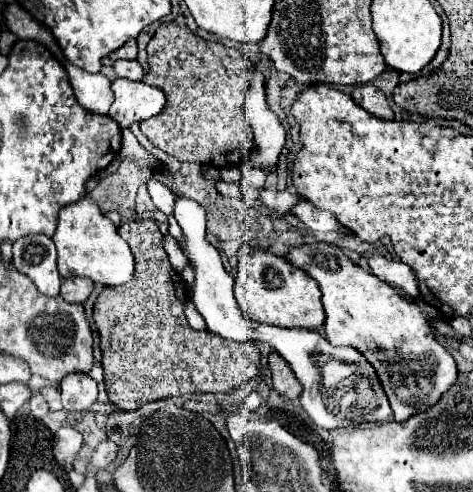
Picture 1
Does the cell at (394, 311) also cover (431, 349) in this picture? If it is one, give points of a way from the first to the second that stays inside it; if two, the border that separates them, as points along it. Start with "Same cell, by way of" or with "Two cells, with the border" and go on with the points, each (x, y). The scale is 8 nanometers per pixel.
Same cell, by way of (410, 336)

